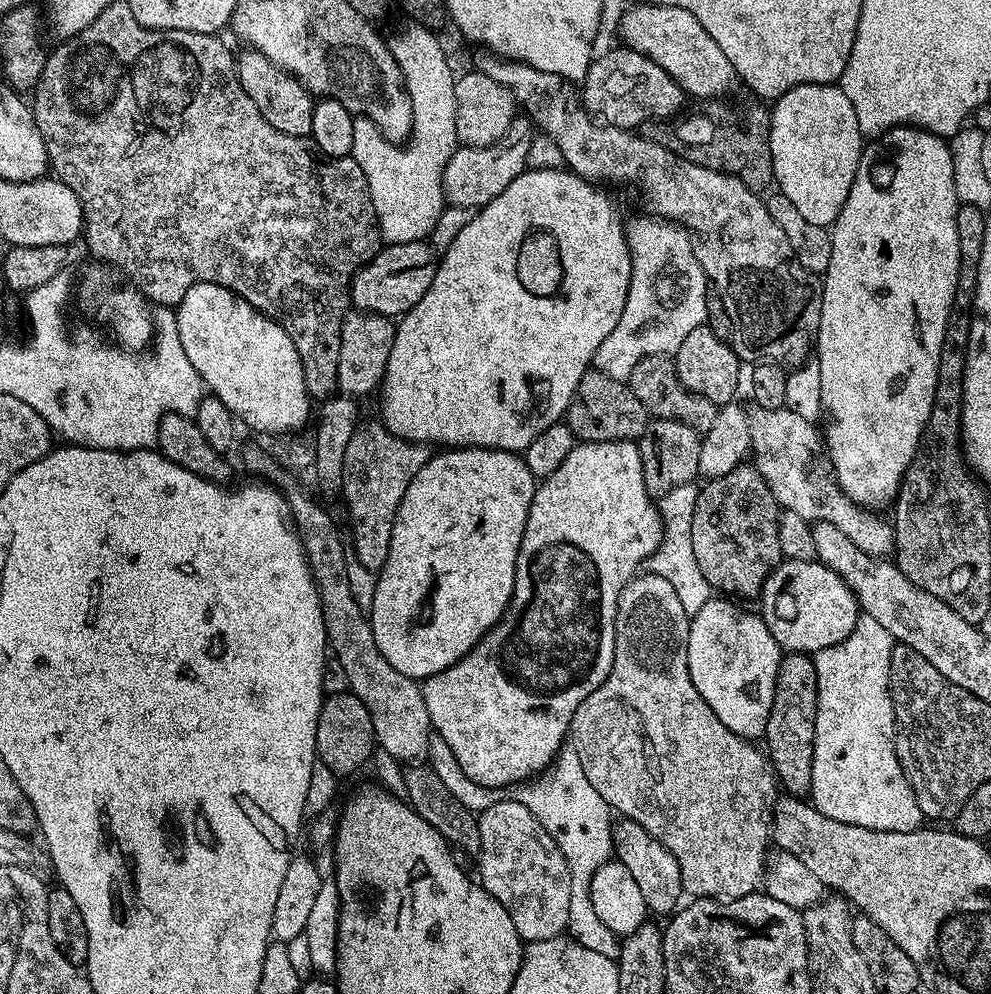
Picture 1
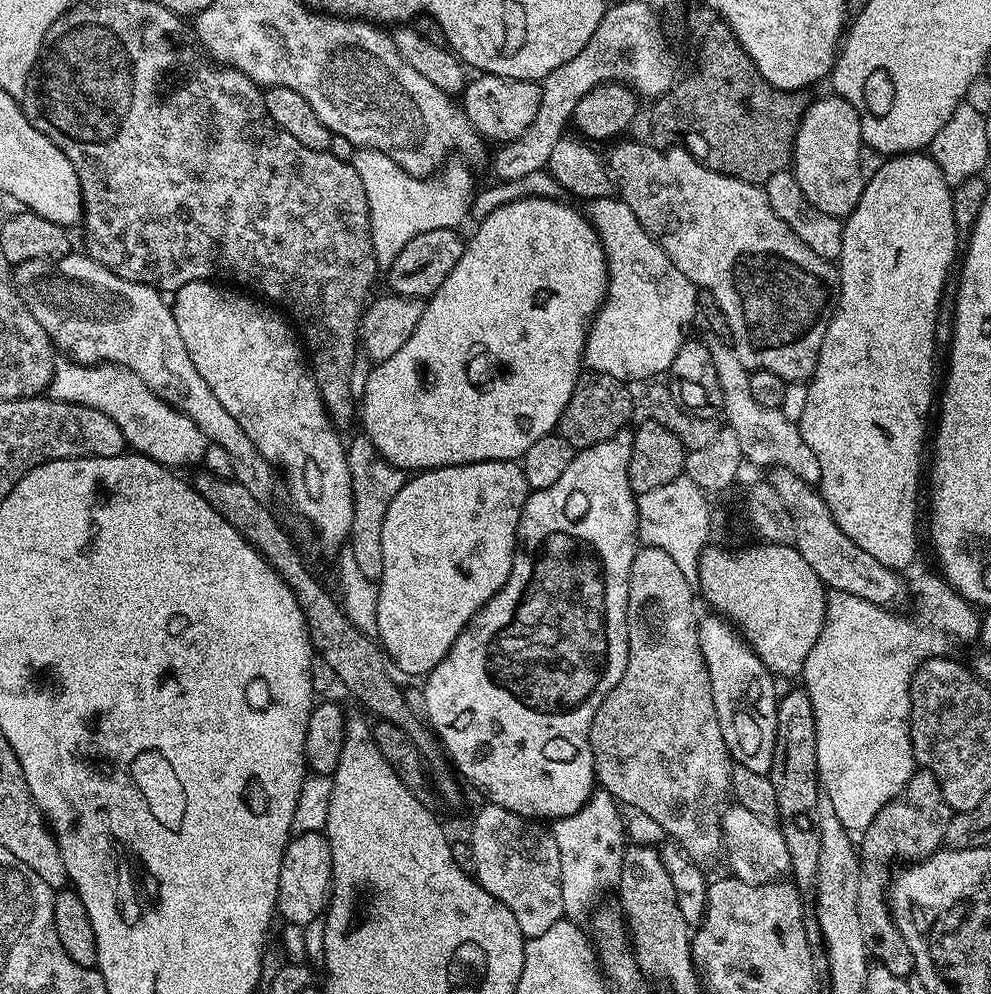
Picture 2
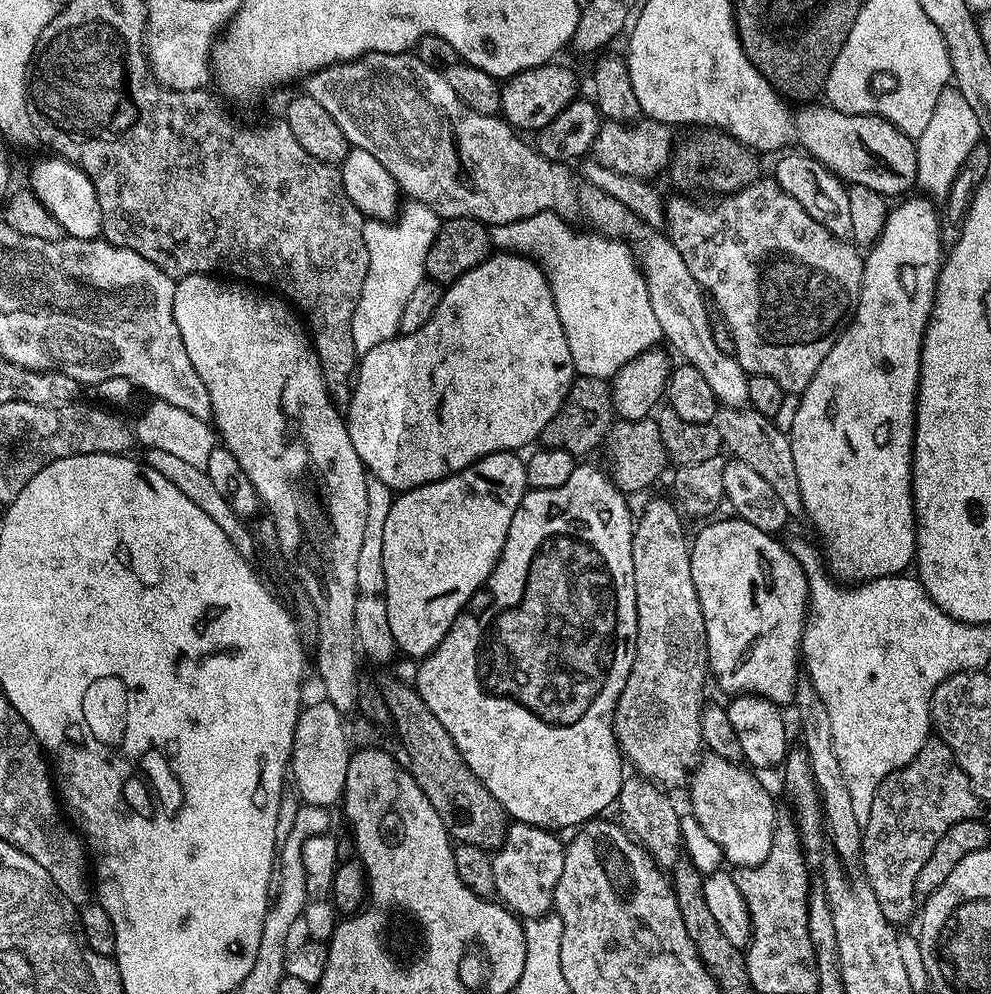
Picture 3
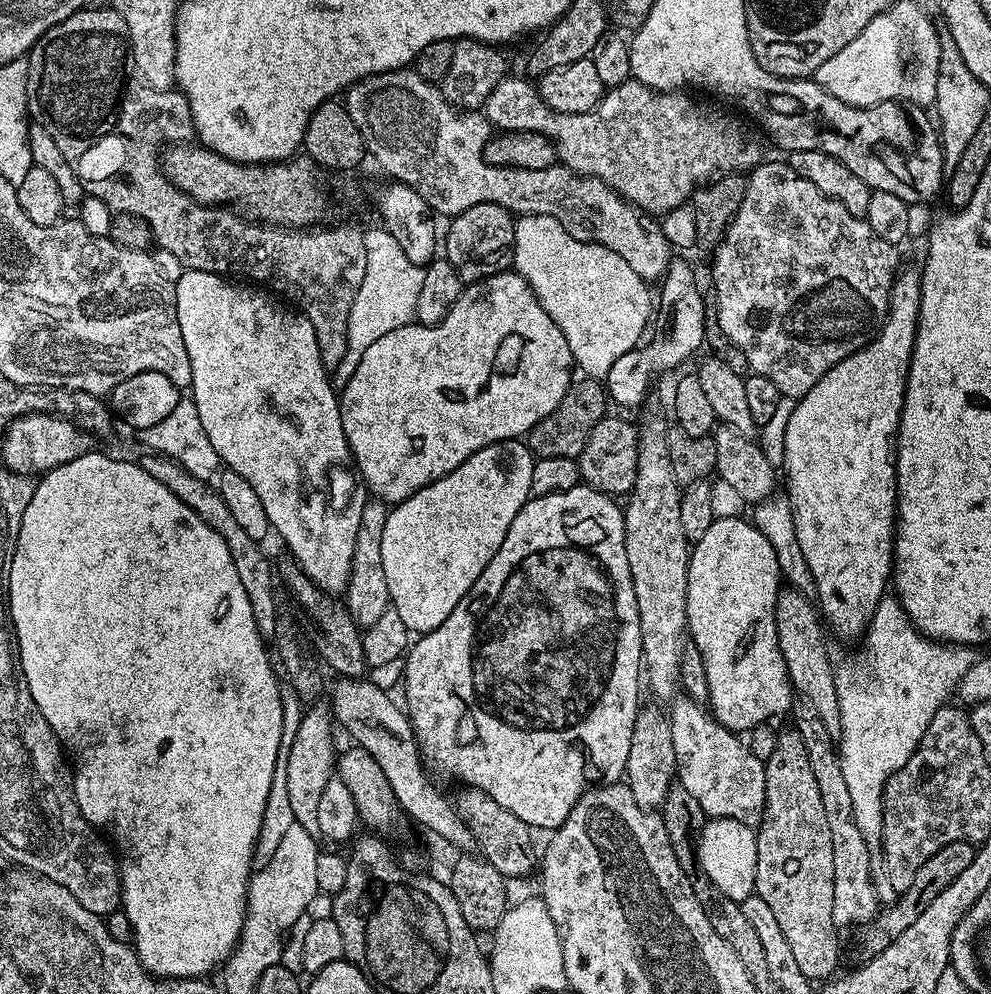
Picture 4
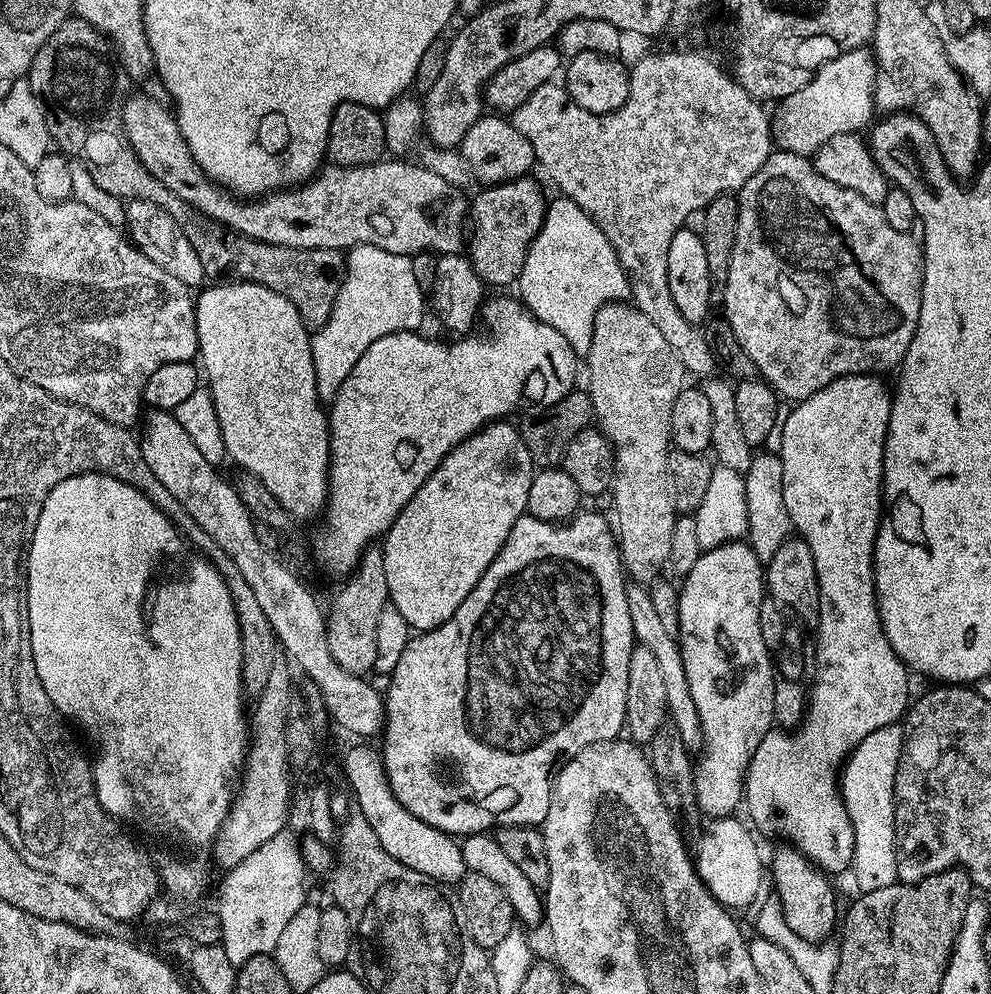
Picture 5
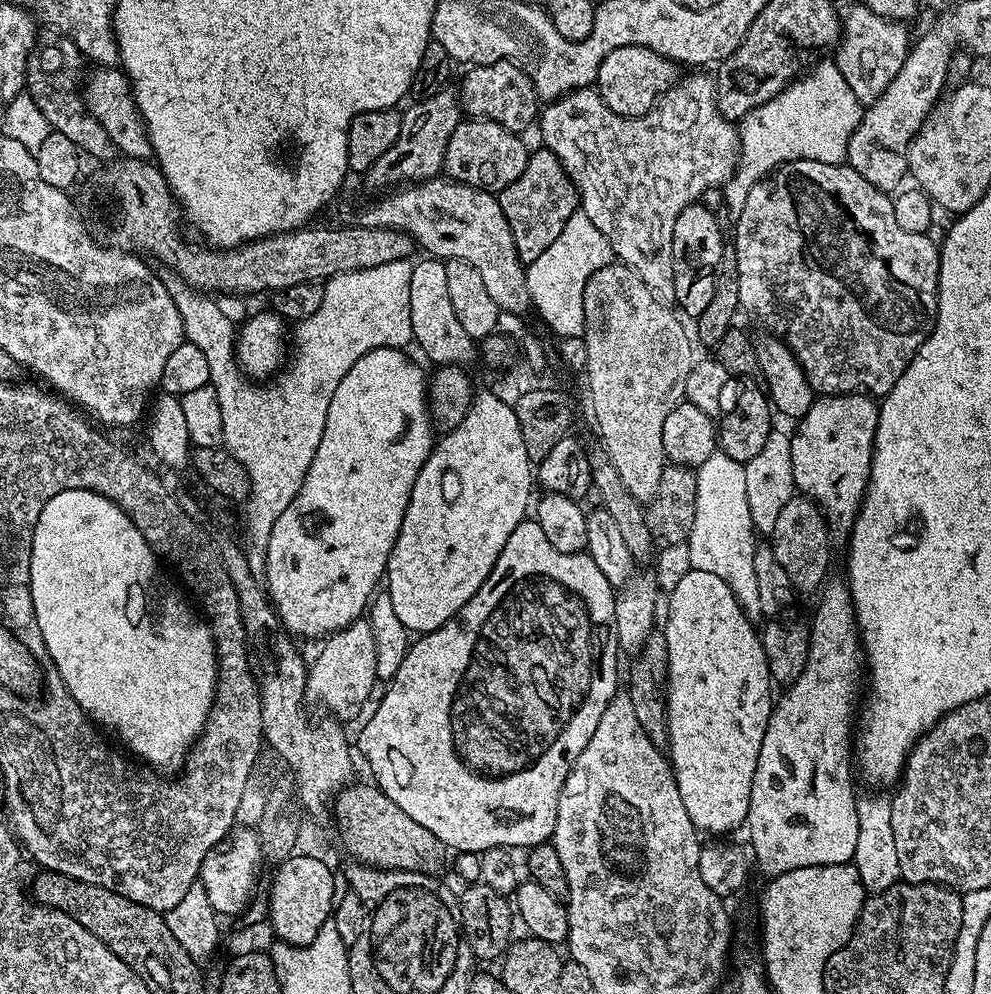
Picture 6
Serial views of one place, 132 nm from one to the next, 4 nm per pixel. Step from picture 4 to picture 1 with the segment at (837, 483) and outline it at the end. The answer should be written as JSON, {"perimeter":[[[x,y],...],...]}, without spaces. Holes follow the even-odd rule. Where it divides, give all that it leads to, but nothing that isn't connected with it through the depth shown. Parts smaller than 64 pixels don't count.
{"perimeter":[[[901,126],[891,128],[871,142],[865,143],[864,152],[858,162],[858,170],[854,174],[854,186],[850,186],[850,194],[846,194],[846,206],[842,206],[842,214],[838,214],[838,218],[830,226],[832,238],[830,266],[822,273],[824,285],[822,314],[814,349],[814,359],[821,366],[822,439],[840,488],[854,503],[861,504],[863,508],[884,510],[884,507],[887,509],[895,501],[896,491],[899,490],[902,478],[906,474],[906,466],[910,466],[914,458],[914,450],[918,450],[918,442],[922,438],[926,418],[930,418],[930,406],[934,406],[934,386],[938,382],[938,354],[942,354],[942,334],[946,334],[946,318],[950,318],[950,310],[958,286],[960,263],[956,225],[957,207],[954,162],[949,141],[943,136],[935,136],[934,133],[927,132],[925,128]]]}

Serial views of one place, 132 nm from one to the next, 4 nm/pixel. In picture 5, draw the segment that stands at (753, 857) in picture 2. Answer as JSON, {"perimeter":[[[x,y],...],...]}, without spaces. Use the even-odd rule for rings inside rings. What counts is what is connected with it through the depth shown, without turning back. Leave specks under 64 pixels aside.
{"perimeter":[[[635,582],[628,584],[626,602],[630,602],[630,622],[634,626],[636,644],[649,648],[658,662],[662,673],[662,683],[666,689],[666,706],[671,727],[682,738],[682,742],[689,750],[696,750],[704,743],[704,735],[700,729],[698,718],[698,706],[694,706],[694,697],[690,695],[690,682],[686,682],[686,666],[682,666],[682,654],[680,653],[680,641],[677,637],[666,634],[662,627],[658,614],[654,610],[654,602],[650,602],[650,594],[647,587]]]}

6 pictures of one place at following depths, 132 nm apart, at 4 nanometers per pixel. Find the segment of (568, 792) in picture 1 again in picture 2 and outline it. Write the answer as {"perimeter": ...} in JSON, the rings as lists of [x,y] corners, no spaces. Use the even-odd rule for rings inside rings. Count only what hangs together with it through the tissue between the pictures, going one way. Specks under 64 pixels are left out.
{"perimeter":[[[596,790],[582,810],[551,823],[550,831],[560,855],[562,906],[567,919],[585,921],[600,902],[600,894],[620,883],[628,841],[619,810],[619,803],[608,792]]]}

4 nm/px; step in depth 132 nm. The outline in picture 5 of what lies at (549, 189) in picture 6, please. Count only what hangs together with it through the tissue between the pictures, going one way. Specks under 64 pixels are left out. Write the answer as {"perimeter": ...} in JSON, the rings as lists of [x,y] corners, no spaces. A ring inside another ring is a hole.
{"perimeter":[[[532,178],[505,180],[502,184],[490,184],[479,189],[481,192],[470,200],[470,259],[474,270],[480,275],[485,285],[504,290],[507,284],[515,285],[522,274],[522,266],[526,262],[528,248],[534,238],[542,230],[544,215],[549,201],[544,200],[544,192],[532,181]]]}

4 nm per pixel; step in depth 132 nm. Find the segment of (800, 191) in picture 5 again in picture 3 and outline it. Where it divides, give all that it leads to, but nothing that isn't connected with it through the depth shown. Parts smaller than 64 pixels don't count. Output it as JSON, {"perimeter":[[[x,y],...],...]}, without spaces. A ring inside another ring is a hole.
{"perimeter":[[[761,178],[749,188],[744,188],[741,192],[721,195],[717,200],[720,201],[710,205],[709,208],[704,204],[695,204],[692,200],[683,200],[680,196],[674,197],[670,202],[668,200],[666,204],[666,235],[678,250],[678,254],[682,254],[682,262],[686,262],[690,274],[694,274],[700,287],[710,297],[715,311],[723,316],[728,323],[735,358],[745,372],[749,376],[774,378],[774,382],[778,382],[778,386],[782,386],[784,393],[802,393],[806,390],[806,386],[810,386],[810,378],[814,378],[814,370],[818,370],[818,366],[822,366],[822,358],[826,358],[826,354],[830,354],[830,346],[834,346],[834,342],[843,334],[844,329],[848,327],[849,320],[856,312],[862,286],[862,274],[864,273],[864,256],[861,249],[847,239],[832,236],[830,230],[826,230],[826,226],[822,226],[814,218],[810,218],[810,214],[806,214],[806,210],[801,204],[794,202],[794,198],[790,198],[790,194],[783,192],[776,184],[775,179]]]}

